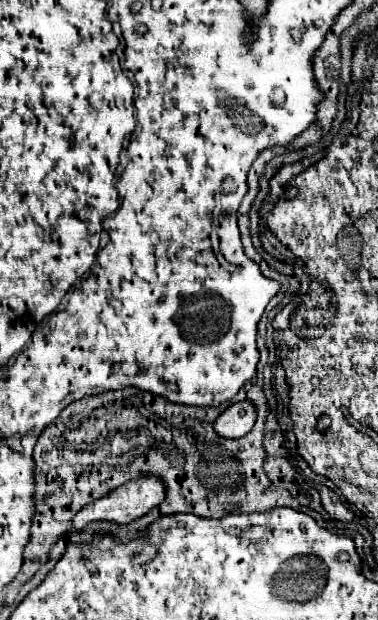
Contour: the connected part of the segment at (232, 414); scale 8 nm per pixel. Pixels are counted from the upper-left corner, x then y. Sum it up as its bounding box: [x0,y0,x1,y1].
[214,400,258,438]

